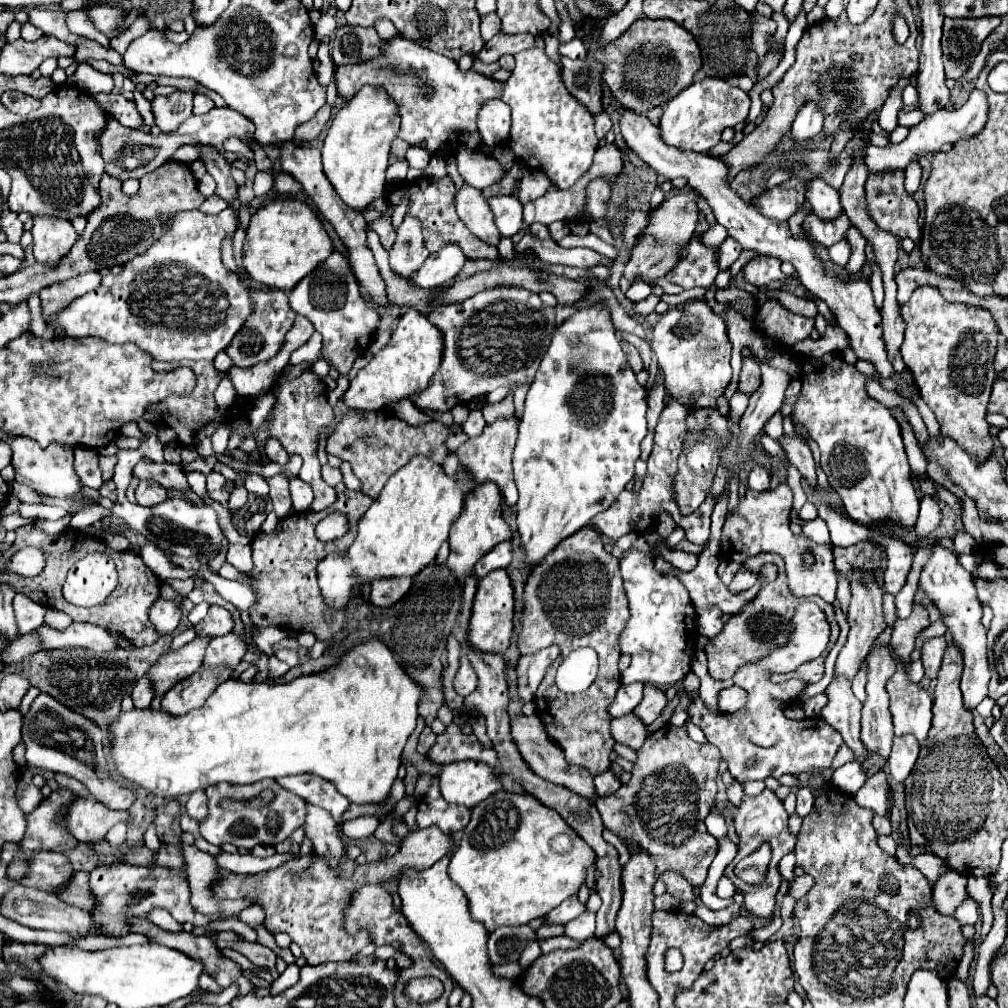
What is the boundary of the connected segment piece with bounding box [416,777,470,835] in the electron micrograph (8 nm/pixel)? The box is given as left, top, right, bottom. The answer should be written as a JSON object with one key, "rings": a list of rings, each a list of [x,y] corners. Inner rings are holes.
{"rings":[[[434,777],[426,795],[420,797],[420,801],[418,801],[416,821],[418,821],[418,827],[422,827],[422,829],[434,825],[434,827],[442,829],[446,835],[454,835],[468,825],[470,809],[460,807],[460,805],[450,805],[448,801],[444,801],[438,779]]]}

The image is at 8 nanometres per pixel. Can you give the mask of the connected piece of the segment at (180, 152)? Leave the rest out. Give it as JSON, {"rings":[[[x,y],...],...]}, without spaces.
{"rings":[[[182,145],[182,147],[176,149],[172,159],[176,159],[176,161],[196,161],[198,157],[200,157],[200,153],[194,145]]]}

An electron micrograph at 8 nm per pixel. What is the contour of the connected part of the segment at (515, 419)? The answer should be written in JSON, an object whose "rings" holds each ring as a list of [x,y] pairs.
{"rings":[[[516,413],[510,417],[498,417],[494,423],[484,427],[484,433],[480,437],[468,439],[456,451],[460,465],[472,473],[474,481],[476,483],[484,483],[484,481],[496,483],[500,491],[504,493],[508,505],[516,505],[518,501],[518,489],[516,489],[514,475],[512,475],[512,449],[514,449],[516,433],[518,433],[518,423],[520,423],[520,417]]]}

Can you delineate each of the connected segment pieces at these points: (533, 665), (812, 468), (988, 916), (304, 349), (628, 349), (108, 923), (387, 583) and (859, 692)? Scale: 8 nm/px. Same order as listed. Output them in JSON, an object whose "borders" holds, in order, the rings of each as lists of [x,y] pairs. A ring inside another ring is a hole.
{"borders":[[[[550,645],[546,649],[540,649],[532,655],[524,655],[518,661],[518,693],[524,701],[534,701],[534,693],[538,685],[542,683],[546,669],[552,665],[552,661],[560,655],[560,649],[556,645]]],[[[784,435],[782,441],[780,441],[782,449],[786,451],[790,463],[794,467],[798,467],[798,471],[804,475],[804,479],[808,481],[808,485],[812,487],[814,493],[820,493],[818,489],[818,483],[816,483],[816,465],[814,465],[814,457],[812,457],[812,451],[810,447],[798,439],[798,437],[788,437]]],[[[968,877],[967,890],[970,896],[978,903],[982,919],[982,929],[980,929],[980,941],[986,939],[990,933],[990,927],[993,923],[992,912],[992,892],[989,888],[989,879],[987,877]]],[[[314,333],[314,335],[306,341],[306,345],[298,347],[298,349],[292,353],[290,363],[304,363],[304,361],[312,363],[312,361],[318,361],[318,359],[320,359],[320,347],[322,347],[322,337],[318,337],[318,333]]],[[[622,341],[622,349],[624,349],[626,357],[628,357],[628,363],[630,363],[632,371],[634,371],[634,373],[640,373],[640,371],[644,369],[644,365],[642,365],[642,359],[640,359],[638,351],[636,351],[630,343],[626,343],[626,341]]],[[[96,865],[90,871],[90,891],[92,891],[92,897],[94,897],[94,907],[92,907],[90,915],[98,923],[98,929],[104,935],[108,935],[108,933],[114,935],[114,937],[130,935],[130,917],[146,919],[146,915],[152,909],[158,909],[158,907],[166,909],[180,923],[194,921],[194,925],[196,925],[200,921],[198,911],[194,911],[192,903],[190,903],[190,887],[188,887],[188,883],[180,875],[170,873],[170,869],[148,869],[148,867],[132,867],[132,865]]],[[[410,577],[374,579],[370,583],[370,603],[376,607],[390,607],[408,593],[410,585],[412,585]]],[[[862,665],[862,669],[858,671],[858,675],[856,675],[856,677],[854,677],[854,681],[852,681],[852,691],[854,691],[854,695],[856,695],[862,703],[866,701],[864,685],[866,685],[866,665]]]]}

